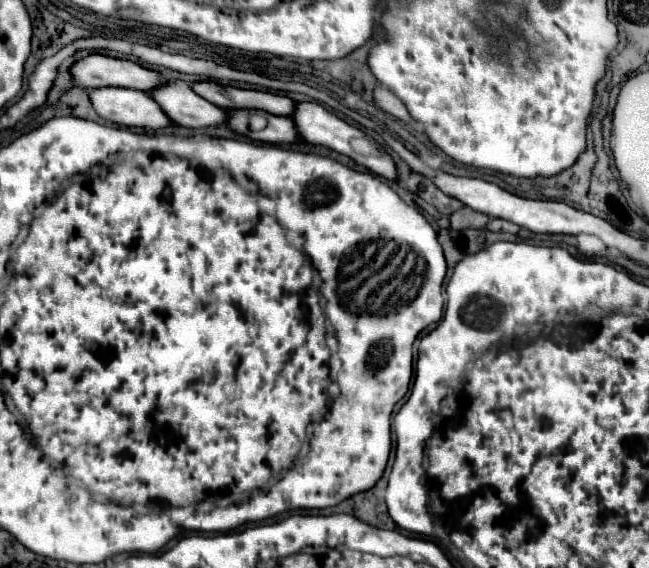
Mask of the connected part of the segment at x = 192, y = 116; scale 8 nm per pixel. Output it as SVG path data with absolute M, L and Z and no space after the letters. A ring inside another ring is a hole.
M170 80L170 84L166 84L164 88L156 88L152 98L158 100L162 110L172 118L172 122L186 128L224 126L228 120L226 110L198 96L182 80Z

